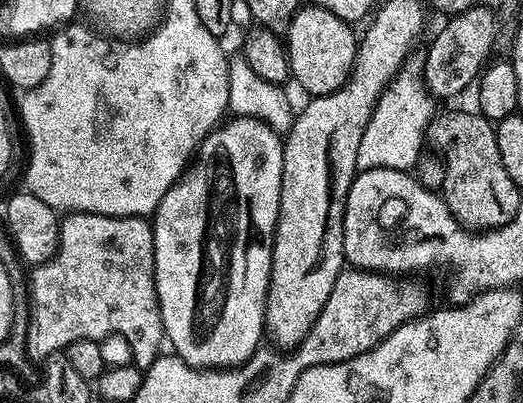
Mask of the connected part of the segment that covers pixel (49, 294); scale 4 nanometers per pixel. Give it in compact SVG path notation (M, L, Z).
M95 213L63 216L58 231L58 250L51 261L33 266L30 286L30 322L26 350L31 361L45 362L54 353L77 341L96 341L119 333L131 344L133 364L145 371L163 352L162 316L154 286L154 226L145 217L109 217Z

